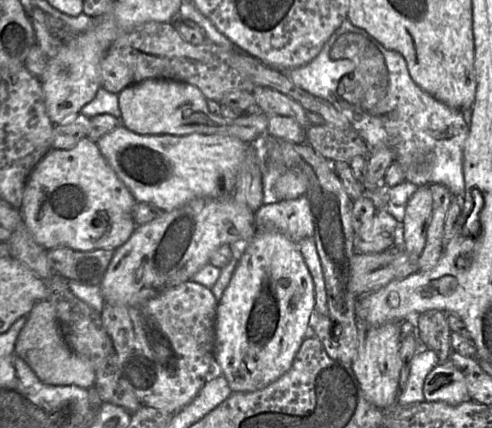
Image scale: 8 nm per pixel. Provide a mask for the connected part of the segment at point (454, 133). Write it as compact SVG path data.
M346 18L314 59L284 73L295 86L330 102L371 149L379 145L390 147L394 151L394 162L402 168L406 182L417 186L441 184L450 190L453 197L463 195L463 151L469 135L472 108L457 110L424 92L411 78L400 53L384 48L365 30L355 27Z

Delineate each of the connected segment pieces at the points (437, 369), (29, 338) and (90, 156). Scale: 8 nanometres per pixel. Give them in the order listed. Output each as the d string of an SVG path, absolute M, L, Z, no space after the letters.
M450 360L438 363L428 373L423 385L423 394L426 401L439 401L450 405L471 400L464 375Z
M47 300L37 302L26 316L26 323L16 341L16 353L30 366L40 381L48 385L77 385L90 388L95 383L96 373L89 359L74 352L66 343L54 306Z
M89 138L70 149L50 150L31 171L23 192L22 219L35 242L51 250L67 247L76 251L116 250L131 237L136 228L133 208L136 200Z

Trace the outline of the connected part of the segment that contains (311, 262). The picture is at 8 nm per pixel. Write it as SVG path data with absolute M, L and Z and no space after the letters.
M313 236L300 241L299 247L314 283L314 314L329 315L323 268Z

